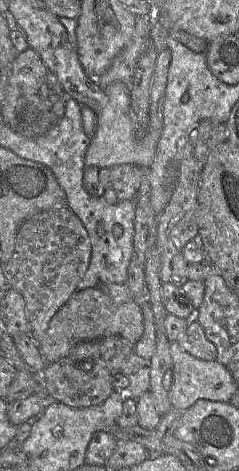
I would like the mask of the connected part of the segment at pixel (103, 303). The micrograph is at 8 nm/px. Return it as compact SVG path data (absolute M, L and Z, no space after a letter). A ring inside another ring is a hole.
M97 288L75 291L49 322L39 347L46 363L67 357L73 346L82 341L110 336L137 343L144 332L144 319L139 301L116 302Z

